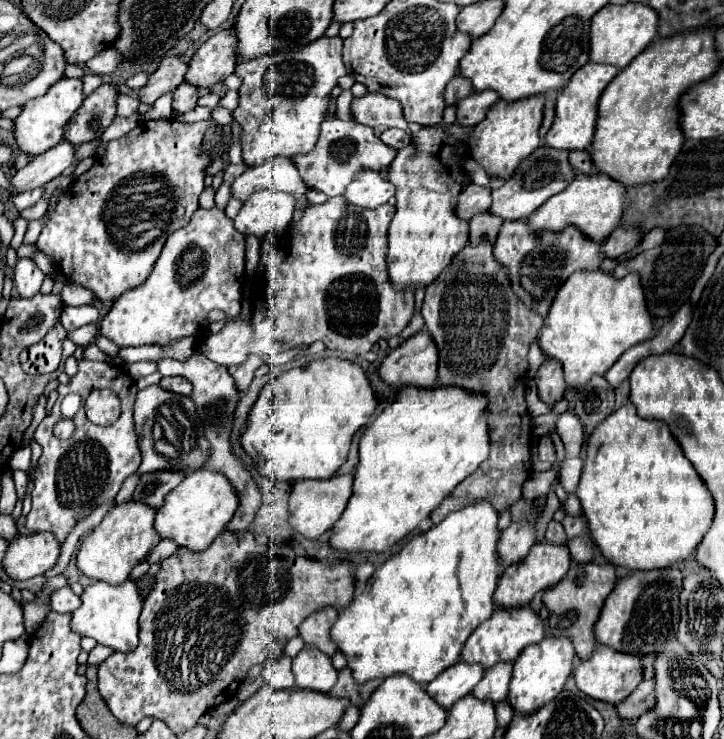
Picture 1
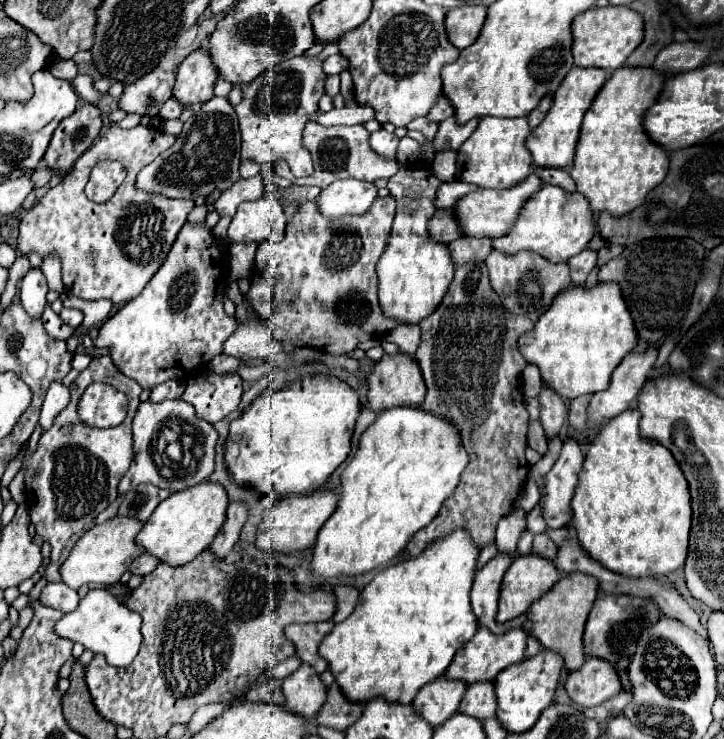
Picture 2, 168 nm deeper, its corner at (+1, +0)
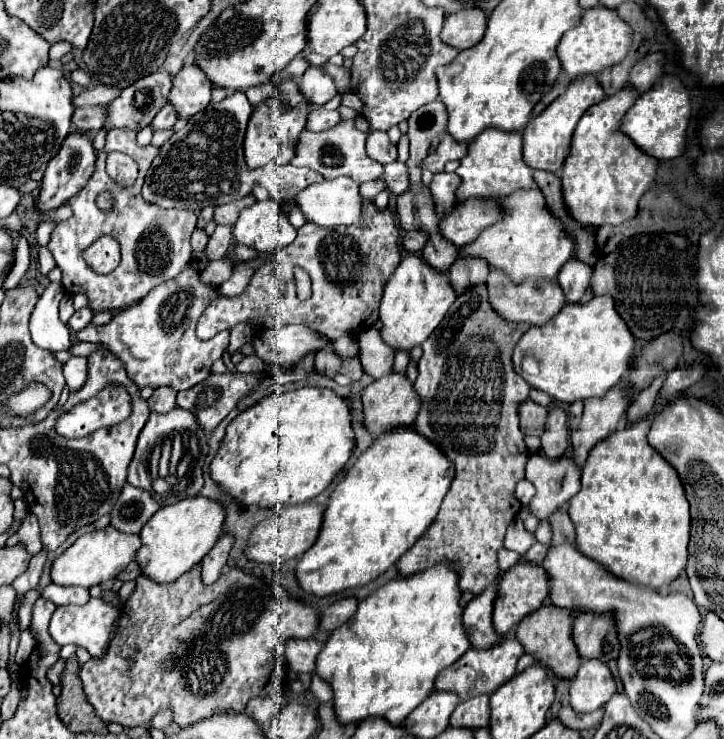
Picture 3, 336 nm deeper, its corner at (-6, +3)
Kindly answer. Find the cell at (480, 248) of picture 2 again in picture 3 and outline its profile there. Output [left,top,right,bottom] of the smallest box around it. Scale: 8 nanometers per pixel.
[448,257,488,295]

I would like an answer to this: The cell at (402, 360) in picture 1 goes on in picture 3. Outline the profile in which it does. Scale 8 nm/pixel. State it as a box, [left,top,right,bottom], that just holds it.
[362,371,420,437]

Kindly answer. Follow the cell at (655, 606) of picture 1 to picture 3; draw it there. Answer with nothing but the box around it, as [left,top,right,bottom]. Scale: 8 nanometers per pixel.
[572,613,620,663]

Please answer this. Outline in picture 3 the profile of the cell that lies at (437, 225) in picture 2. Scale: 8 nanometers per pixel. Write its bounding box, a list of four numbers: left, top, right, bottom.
[402,231,428,253]

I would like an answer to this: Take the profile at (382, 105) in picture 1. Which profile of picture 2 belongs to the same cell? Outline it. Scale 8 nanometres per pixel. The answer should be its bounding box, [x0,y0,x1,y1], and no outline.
[317,104,375,126]

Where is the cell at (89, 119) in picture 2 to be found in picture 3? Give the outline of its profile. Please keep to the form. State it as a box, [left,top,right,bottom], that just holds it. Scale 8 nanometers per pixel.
[34,133,96,213]

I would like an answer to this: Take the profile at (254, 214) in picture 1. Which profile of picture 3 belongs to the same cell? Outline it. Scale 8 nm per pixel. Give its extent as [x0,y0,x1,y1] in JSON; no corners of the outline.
[234,199,296,253]

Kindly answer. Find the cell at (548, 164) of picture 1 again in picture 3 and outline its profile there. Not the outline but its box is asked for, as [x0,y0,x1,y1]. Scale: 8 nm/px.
[438,199,502,247]

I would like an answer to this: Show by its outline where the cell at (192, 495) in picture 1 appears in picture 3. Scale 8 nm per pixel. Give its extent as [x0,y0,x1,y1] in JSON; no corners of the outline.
[134,495,226,583]

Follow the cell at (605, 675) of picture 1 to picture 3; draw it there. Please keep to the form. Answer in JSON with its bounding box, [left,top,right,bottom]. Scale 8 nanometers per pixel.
[570,661,616,713]

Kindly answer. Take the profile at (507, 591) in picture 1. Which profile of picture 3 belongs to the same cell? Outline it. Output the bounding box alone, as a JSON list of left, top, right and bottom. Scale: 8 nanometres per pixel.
[492,561,548,635]

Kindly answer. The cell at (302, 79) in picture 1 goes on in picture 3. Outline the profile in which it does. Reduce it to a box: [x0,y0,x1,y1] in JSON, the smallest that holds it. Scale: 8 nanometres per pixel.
[244,79,310,169]

